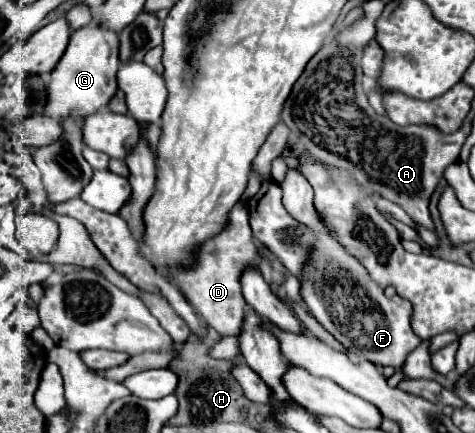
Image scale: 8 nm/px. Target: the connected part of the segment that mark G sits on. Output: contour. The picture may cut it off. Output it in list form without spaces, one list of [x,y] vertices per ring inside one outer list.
[[[90,22],[74,30],[64,56],[46,78],[47,96],[43,114],[60,120],[74,112],[78,116],[88,116],[104,108],[118,88],[116,84],[116,72],[120,66],[118,56],[120,56],[120,38],[104,24]]]

